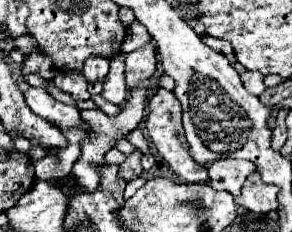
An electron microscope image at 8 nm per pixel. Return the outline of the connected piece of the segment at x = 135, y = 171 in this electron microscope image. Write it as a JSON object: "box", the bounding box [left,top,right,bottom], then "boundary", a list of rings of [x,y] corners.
{"box":[119,151,141,181],"boundary":[[[135,151],[133,155],[127,157],[127,161],[121,165],[119,169],[119,177],[123,177],[125,181],[131,181],[131,179],[137,179],[141,175],[141,151]]]}

